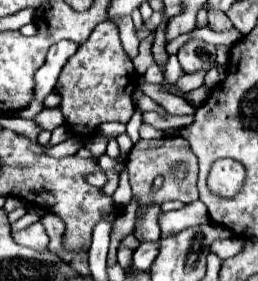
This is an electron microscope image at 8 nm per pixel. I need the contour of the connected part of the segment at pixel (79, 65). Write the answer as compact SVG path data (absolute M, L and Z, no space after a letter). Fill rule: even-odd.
M105 21L105 29L92 32L90 38L78 46L76 54L66 62L58 78L60 110L76 136L92 136L102 122L126 124L134 112L132 94L136 90L136 70L124 52L119 30L115 23Z

